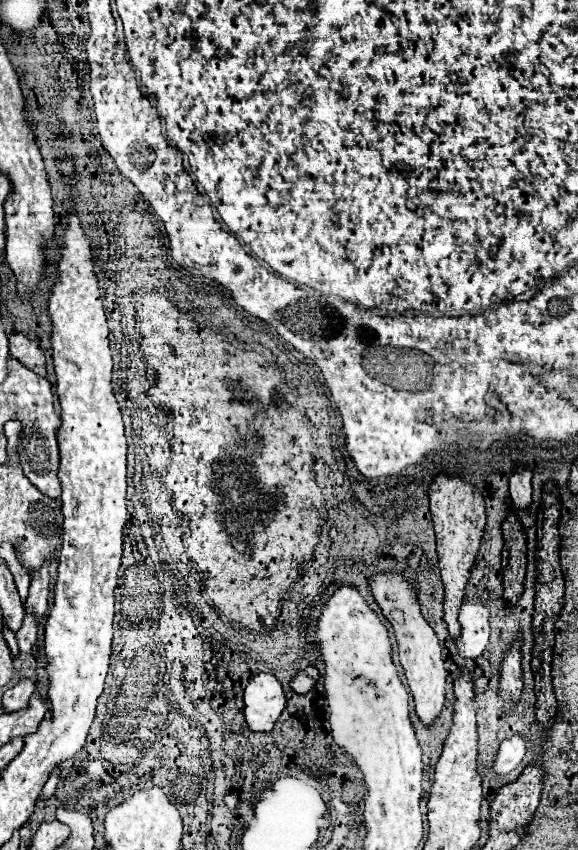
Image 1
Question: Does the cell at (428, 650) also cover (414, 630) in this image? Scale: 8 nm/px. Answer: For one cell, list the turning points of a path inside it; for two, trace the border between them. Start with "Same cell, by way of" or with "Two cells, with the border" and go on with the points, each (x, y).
Same cell, by way of (418, 640)

